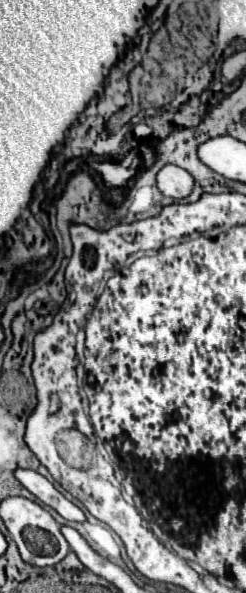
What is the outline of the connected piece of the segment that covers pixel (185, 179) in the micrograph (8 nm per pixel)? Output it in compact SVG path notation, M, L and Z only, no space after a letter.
M164 166L158 172L158 188L168 198L184 200L194 188L194 178L178 166Z

